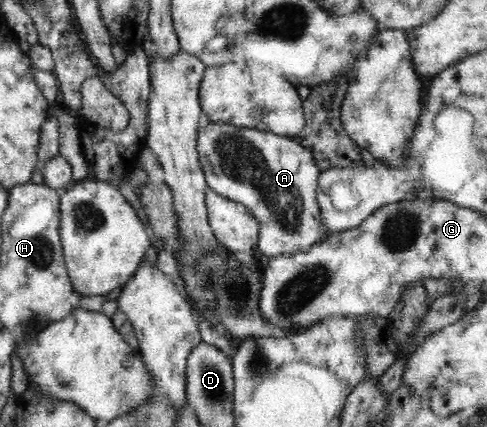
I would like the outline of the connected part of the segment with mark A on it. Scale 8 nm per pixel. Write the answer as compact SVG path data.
M209 120L206 126L199 126L197 148L207 185L215 193L221 194L224 198L242 204L256 217L259 224L258 248L262 256L266 256L266 258L276 258L282 256L282 254L294 254L296 252L310 250L310 247L323 241L322 238L326 236L327 228L326 225L322 225L322 219L320 219L321 209L319 208L317 199L317 186L319 176L322 172L316 164L311 150L306 149L298 139L287 138L270 132L258 132L258 130L254 130L253 128L238 127L232 123L226 123L224 120L222 120L222 122L212 122L212 120Z

